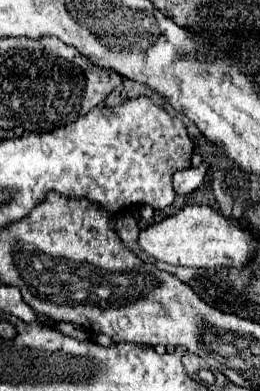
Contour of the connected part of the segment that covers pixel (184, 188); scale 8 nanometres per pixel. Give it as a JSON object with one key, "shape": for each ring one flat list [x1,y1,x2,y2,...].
{"shape":[[202,162,199,167,190,167,176,172,172,178,173,188,175,193,180,196,185,196,201,186,208,165]]}

